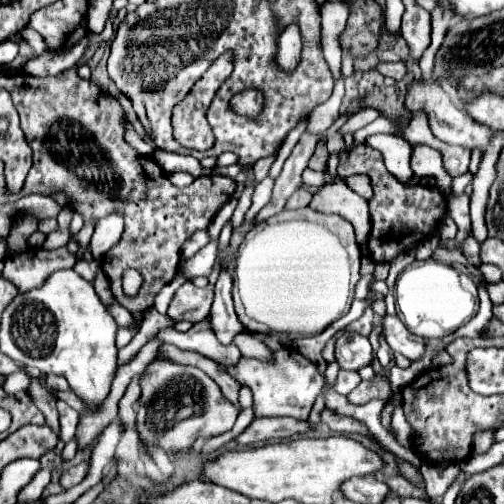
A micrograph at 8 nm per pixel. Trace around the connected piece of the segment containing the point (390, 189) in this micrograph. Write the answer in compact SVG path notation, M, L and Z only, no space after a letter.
M358 145L350 157L338 165L340 175L354 175L366 173L370 175L374 190L374 197L370 199L370 217L372 217L372 231L368 239L368 253L374 263L390 263L402 251L412 249L422 239L432 235L446 215L446 197L436 187L422 187L422 185L404 185L392 173L388 173L380 151Z

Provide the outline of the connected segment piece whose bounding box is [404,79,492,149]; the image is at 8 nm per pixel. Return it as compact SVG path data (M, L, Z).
M416 79L408 85L408 93L406 93L406 99L404 99L404 105L408 111L416 113L416 111L424 111L428 115L428 125L434 133L434 137L438 137L440 141L444 143L450 143L450 145L460 145L460 147L466 147L466 149L474 149L474 147L480 147L484 149L488 143L490 143L490 137L492 137L492 131L484 125L480 125L478 121L474 121L468 113L460 111L454 107L450 95L438 85L438 83L432 83L432 81L424 81L424 79Z

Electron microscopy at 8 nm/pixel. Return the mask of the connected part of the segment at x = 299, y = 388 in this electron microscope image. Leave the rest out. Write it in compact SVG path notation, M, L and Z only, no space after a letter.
M294 349L276 351L272 361L258 361L258 359L242 357L238 361L238 365L230 367L230 375L240 385L246 385L252 389L254 419L260 419L260 417L292 417L298 421L306 421L316 397L322 391L322 385L324 385L324 379L318 373L316 365Z

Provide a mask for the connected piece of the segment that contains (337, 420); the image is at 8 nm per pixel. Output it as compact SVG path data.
M328 409L322 411L322 423L326 423L332 431L338 431L338 433L362 433L362 435L370 435L368 429L358 423L356 419L352 417L340 417Z

